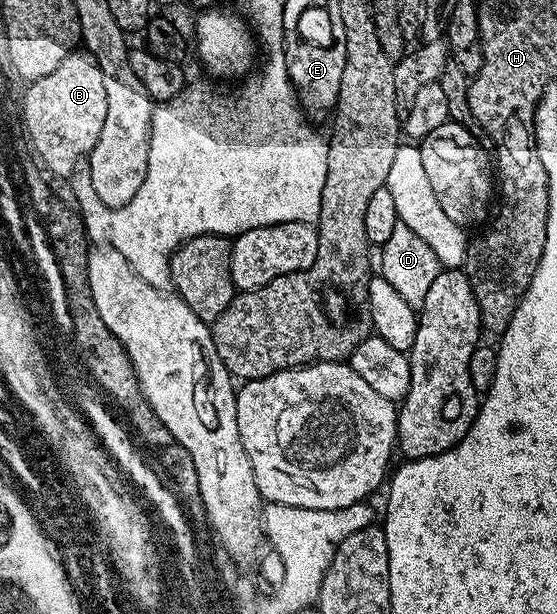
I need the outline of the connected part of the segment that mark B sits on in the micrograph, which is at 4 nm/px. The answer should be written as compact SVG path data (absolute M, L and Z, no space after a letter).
M73 51L65 59L61 59L61 64L54 71L49 71L49 75L41 75L41 79L30 82L26 88L27 94L23 99L21 97L22 125L26 130L30 148L41 162L42 168L52 178L67 177L90 157L101 135L101 127L105 127L105 111L107 110L105 75L101 75L101 67L90 53Z

